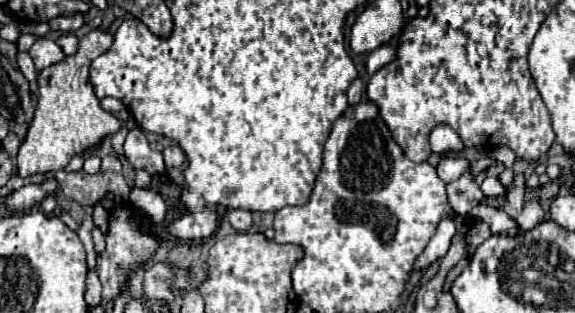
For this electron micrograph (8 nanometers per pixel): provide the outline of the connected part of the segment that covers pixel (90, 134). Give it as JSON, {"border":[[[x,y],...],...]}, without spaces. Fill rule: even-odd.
{"border":[[[93,30],[79,40],[77,54],[67,56],[61,64],[53,64],[39,74],[39,96],[35,104],[35,116],[17,154],[17,172],[21,178],[61,170],[69,164],[69,160],[75,154],[83,152],[101,138],[115,134],[121,128],[119,120],[101,108],[93,86],[89,84],[91,62],[97,56],[105,54],[111,44],[111,34]]]}

